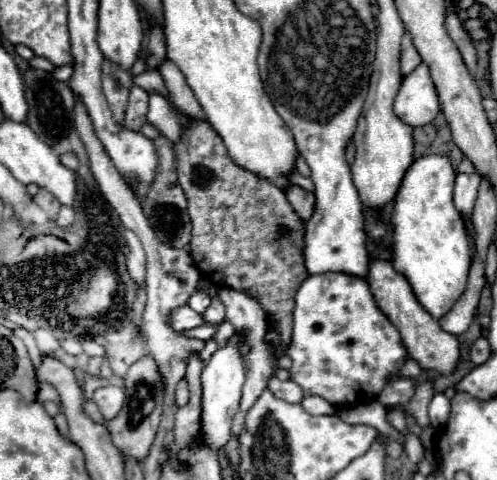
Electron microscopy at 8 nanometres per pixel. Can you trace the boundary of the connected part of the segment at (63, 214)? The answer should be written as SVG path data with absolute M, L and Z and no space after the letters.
M61 206L61 210L59 210L55 222L57 222L57 226L61 226L61 228L71 226L71 224L75 222L75 212L73 212L73 208L69 208L69 206Z

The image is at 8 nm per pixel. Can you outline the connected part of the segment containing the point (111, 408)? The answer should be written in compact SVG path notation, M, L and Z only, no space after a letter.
M117 386L97 388L93 394L93 402L99 406L99 412L103 414L103 418L111 420L119 414L119 410L125 402L125 392L123 392L123 388L117 388Z

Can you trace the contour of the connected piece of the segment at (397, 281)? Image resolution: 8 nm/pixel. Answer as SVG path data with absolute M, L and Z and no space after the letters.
M375 258L369 262L369 272L367 272L365 280L367 280L367 284L375 296L377 306L387 314L387 318L399 330L399 334L407 346L409 356L413 360L417 360L419 366L425 370L451 374L459 362L459 342L453 334L447 334L439 326L439 320L431 318L431 314L427 314L427 310L423 310L423 306L413 296L413 290L411 290L411 284L407 282L407 278L403 278L403 274L399 274L391 266L389 260Z

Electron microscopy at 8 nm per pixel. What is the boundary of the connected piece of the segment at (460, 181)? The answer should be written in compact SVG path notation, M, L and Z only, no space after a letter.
M473 172L473 174L457 174L455 192L453 192L455 207L466 217L472 214L478 195L479 178L481 178L481 174L477 174L477 172Z

